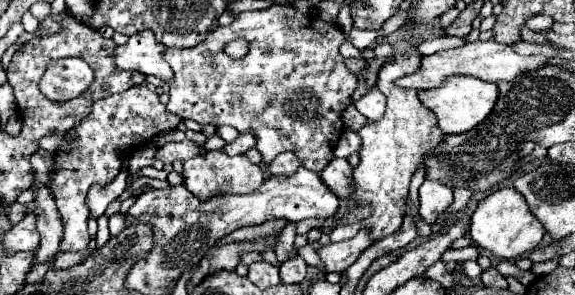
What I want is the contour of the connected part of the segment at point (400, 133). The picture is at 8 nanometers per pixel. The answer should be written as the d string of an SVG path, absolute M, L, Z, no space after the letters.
M397 39L391 43L393 55L391 59L379 69L377 75L377 89L387 97L387 109L381 119L377 121L367 121L361 131L361 149L359 149L359 165L353 169L353 191L349 197L343 199L345 205L351 209L357 207L369 207L371 215L347 225L347 223L337 223L337 227L331 231L331 243L337 241L347 241L355 237L361 229L367 229L371 241L379 241L391 233L395 233L401 227L403 215L405 215L405 199L409 193L409 183L415 173L415 169L421 163L421 157L433 149L437 143L443 141L443 133L437 125L435 115L421 105L419 93L421 89L401 89L395 81L415 73L421 65L421 53L417 51L415 45L411 45L405 39Z

